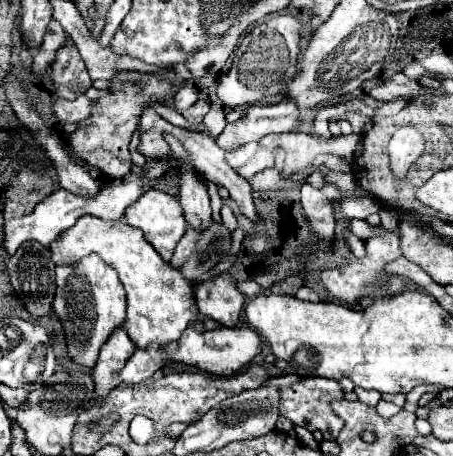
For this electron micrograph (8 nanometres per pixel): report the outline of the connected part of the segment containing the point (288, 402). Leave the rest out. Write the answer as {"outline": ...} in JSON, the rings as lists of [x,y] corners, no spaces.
{"outline":[[[307,377],[301,383],[295,383],[291,387],[283,389],[283,401],[279,405],[279,411],[283,417],[293,421],[295,425],[301,425],[309,431],[321,431],[323,439],[335,439],[343,427],[343,421],[331,413],[331,399],[341,399],[343,391],[337,381],[325,379],[325,377]]]}

